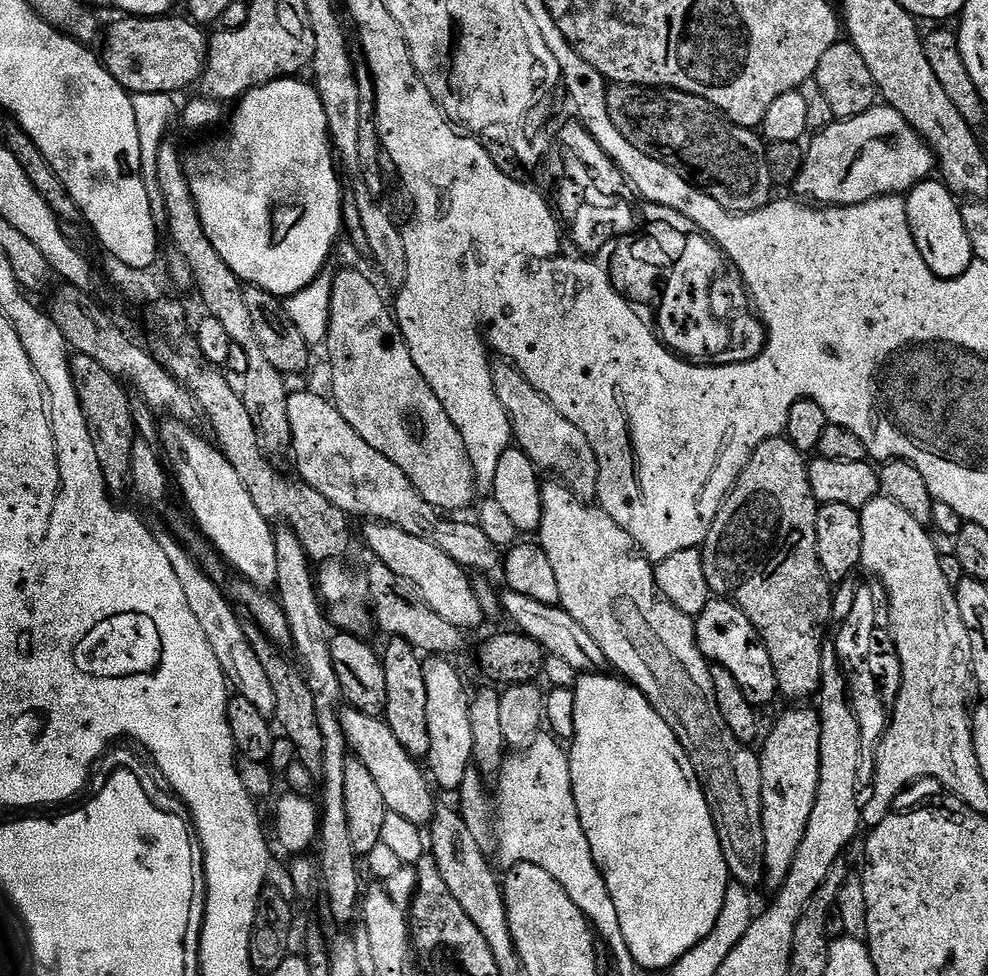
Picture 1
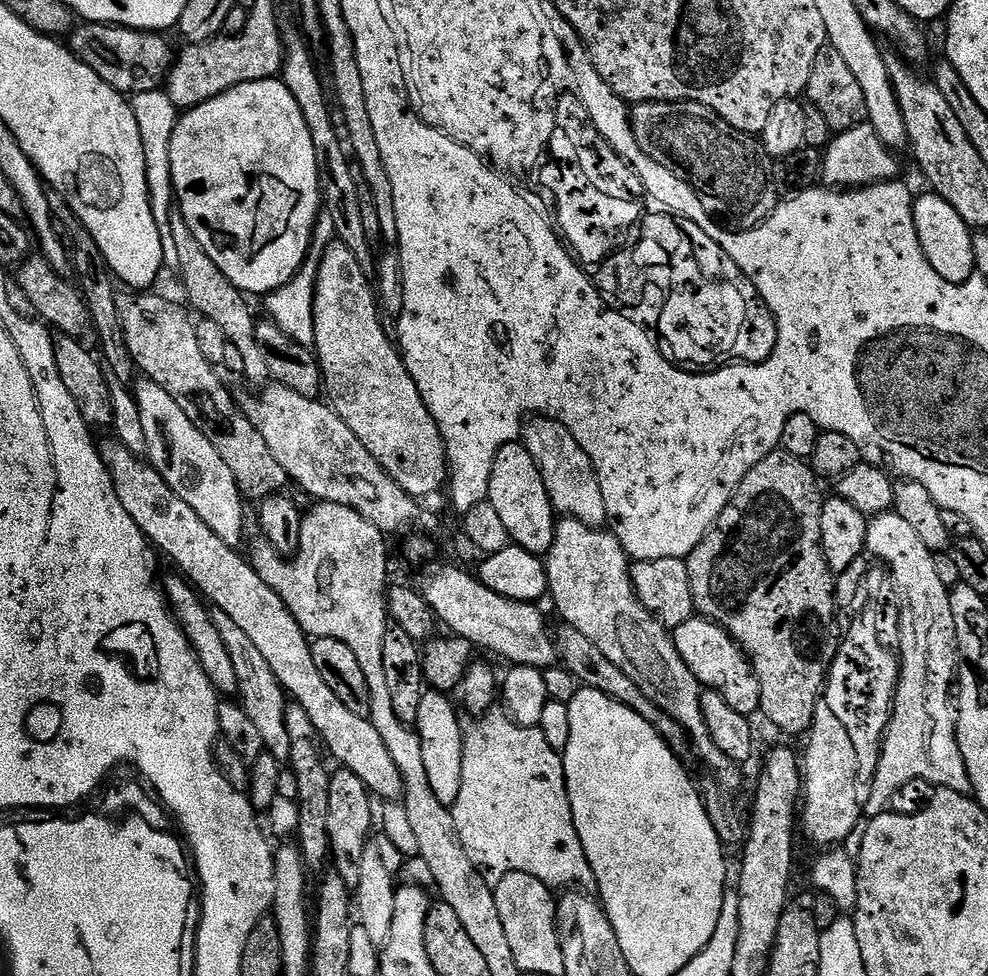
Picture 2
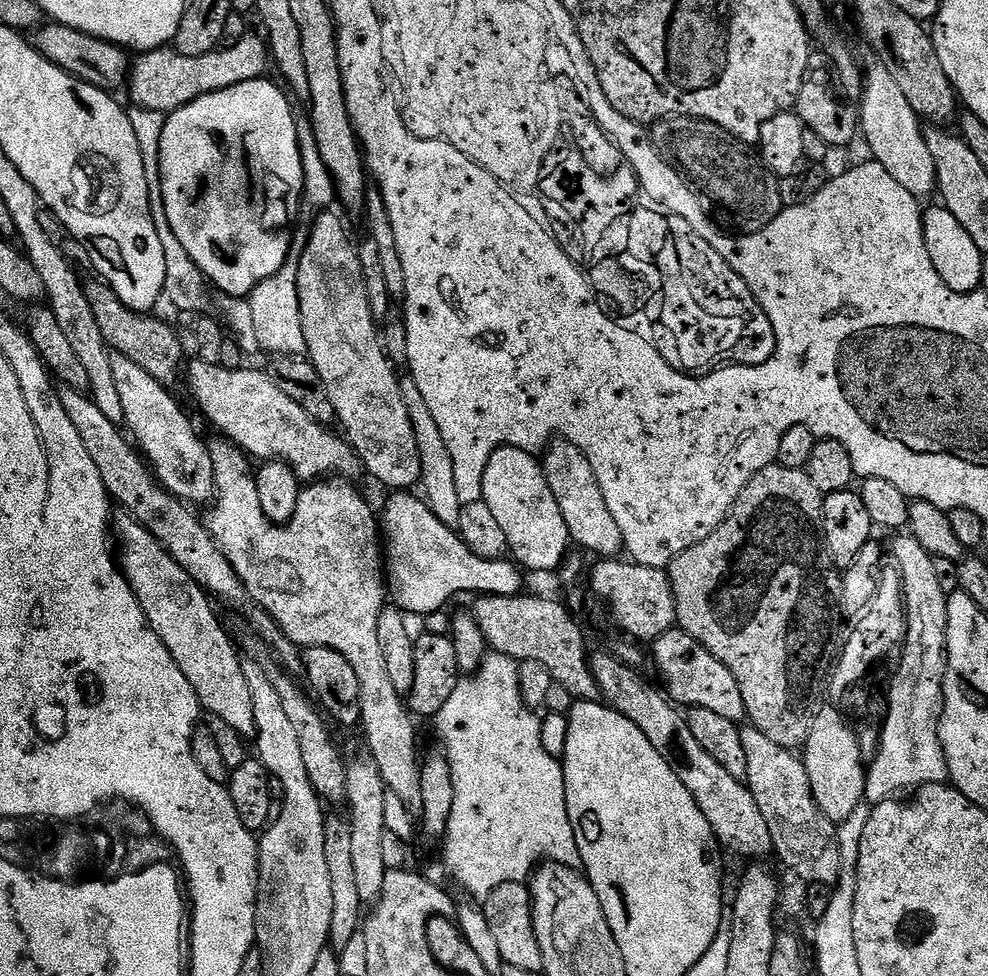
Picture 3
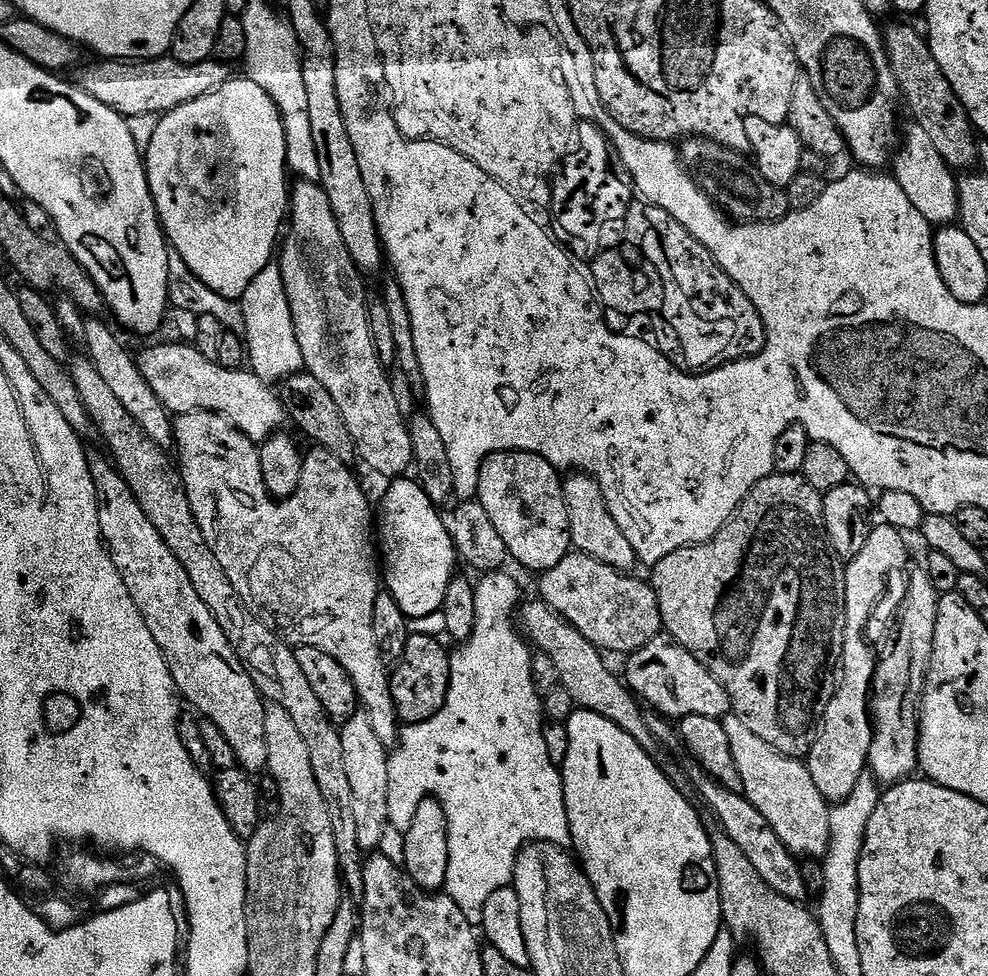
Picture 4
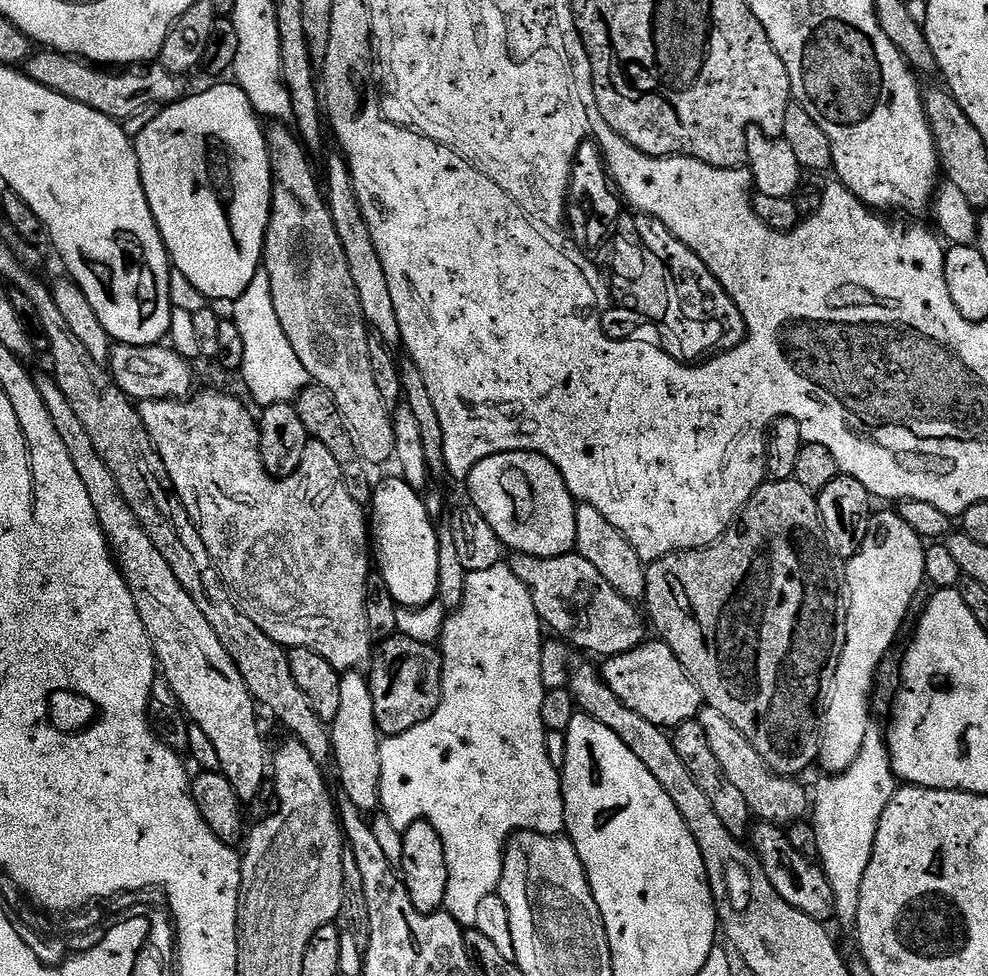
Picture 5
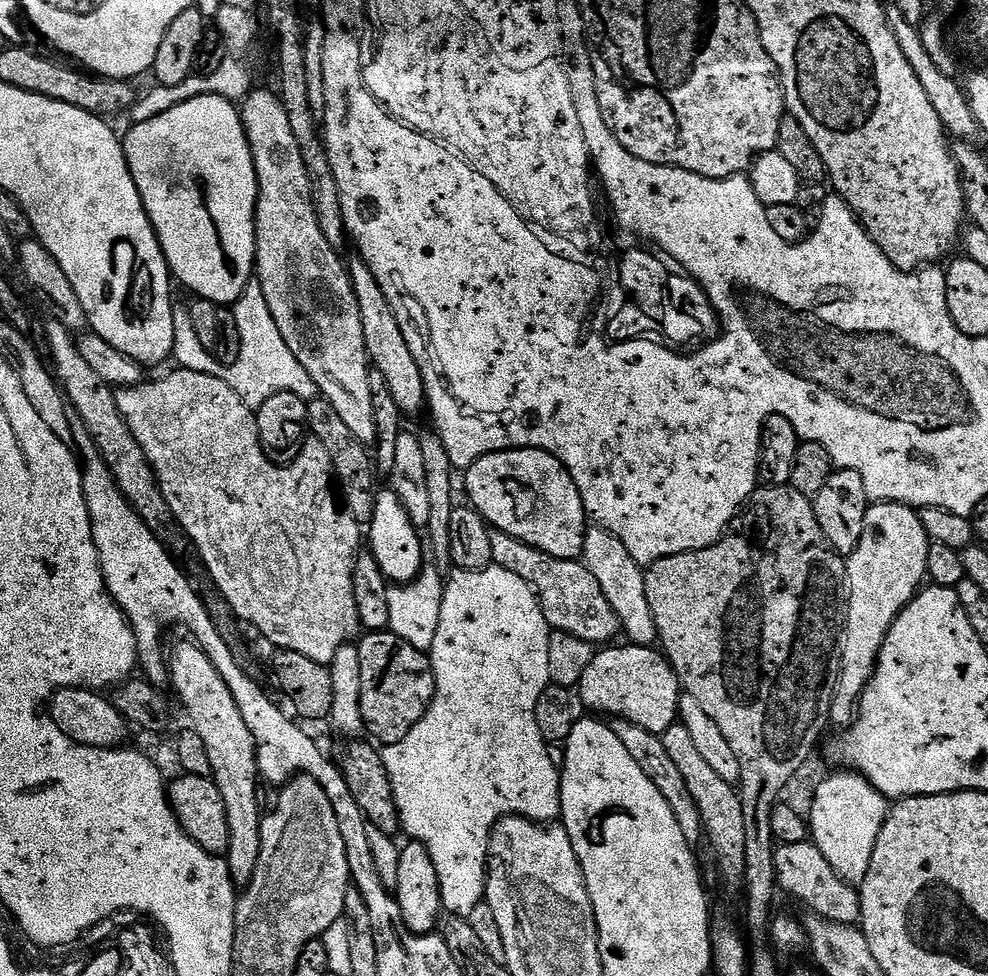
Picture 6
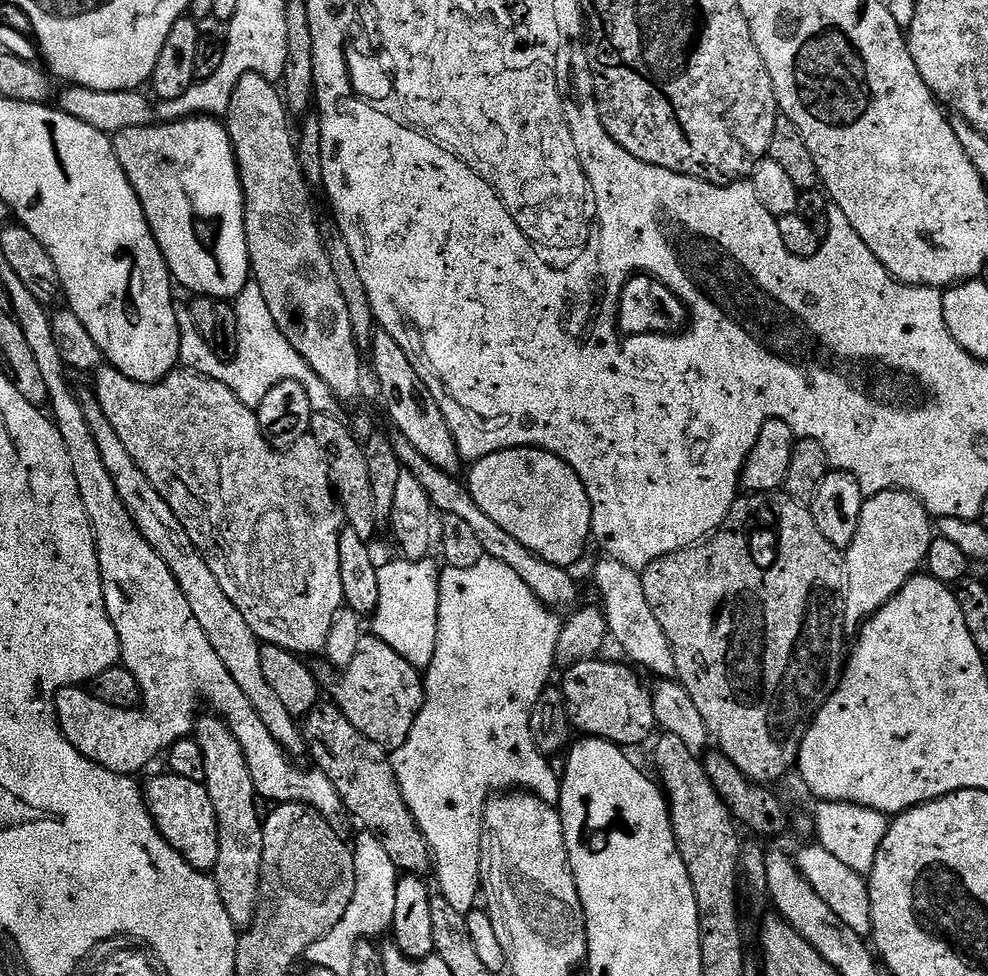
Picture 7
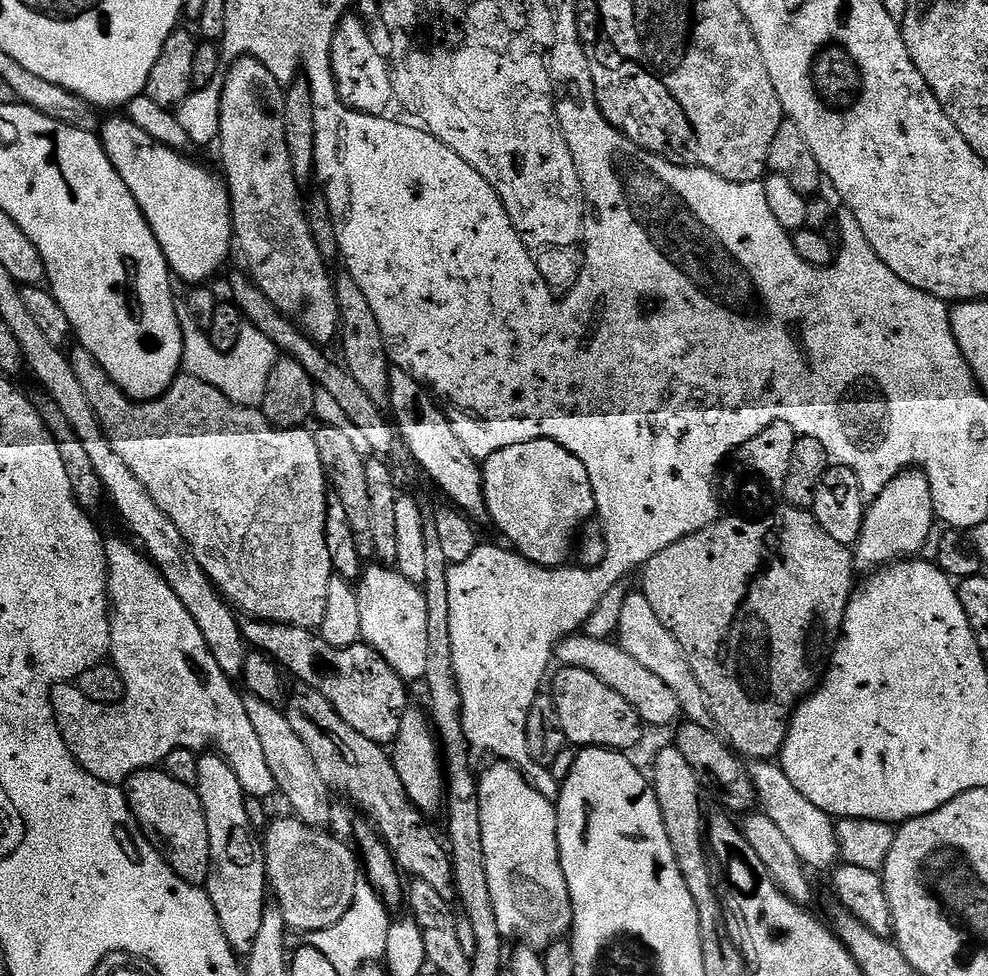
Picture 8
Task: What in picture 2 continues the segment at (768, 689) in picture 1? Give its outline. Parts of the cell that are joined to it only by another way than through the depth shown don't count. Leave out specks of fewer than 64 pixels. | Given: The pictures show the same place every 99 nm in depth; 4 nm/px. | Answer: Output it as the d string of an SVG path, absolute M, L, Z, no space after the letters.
M696 614L682 622L682 626L671 629L671 634L678 654L682 654L682 662L690 666L694 678L698 678L705 689L722 694L738 714L752 718L760 712L760 687L752 662L726 629Z

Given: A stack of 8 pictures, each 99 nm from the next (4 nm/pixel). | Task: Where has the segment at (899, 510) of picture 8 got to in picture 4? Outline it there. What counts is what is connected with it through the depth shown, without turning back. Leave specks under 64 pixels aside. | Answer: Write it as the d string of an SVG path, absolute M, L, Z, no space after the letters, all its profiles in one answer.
M880 522L873 527L870 538L866 538L866 546L862 546L862 550L850 561L847 561L846 567L844 569L844 577L846 578L846 630L844 631L844 655L842 657L842 671L838 676L838 683L836 685L836 693L830 698L830 702L824 708L824 714L820 722L820 730L816 733L814 738L814 746L811 750L808 751L806 757L806 763L808 769L810 770L810 778L814 778L814 786L818 786L818 790L822 790L824 797L829 800L829 802L839 802L845 800L846 797L850 794L850 790L854 790L854 786L858 786L858 782L864 775L866 775L866 769L868 768L868 755L870 754L870 746L872 745L872 717L870 715L870 697L872 694L872 679L876 673L876 666L878 663L878 652L875 652L874 649L868 645L869 637L866 633L869 631L870 625L872 623L872 615L874 610L878 606L878 602L882 598L882 594L886 590L888 581L893 575L892 572L895 568L900 568L908 560L908 544L906 541L905 533L899 532L896 528L892 528L889 524Z

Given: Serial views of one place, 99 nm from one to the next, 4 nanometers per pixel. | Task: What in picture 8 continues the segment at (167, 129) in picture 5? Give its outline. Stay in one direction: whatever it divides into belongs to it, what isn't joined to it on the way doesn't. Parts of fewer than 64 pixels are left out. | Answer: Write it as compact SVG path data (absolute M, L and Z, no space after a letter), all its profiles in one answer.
M120 120L103 121L102 127L99 129L98 135L101 142L104 143L105 148L108 149L108 157L114 166L114 170L118 170L118 174L122 178L122 182L126 182L126 186L130 186L130 194L134 194L134 198L138 202L138 206L142 210L142 214L146 218L146 222L150 226L150 230L154 234L154 238L158 242L158 246L162 250L162 254L166 258L168 267L177 281L185 280L185 285L200 286L223 266L228 260L228 255L234 252L234 237L232 234L232 198L228 195L228 189L225 181L218 178L208 168L203 168L200 164L195 164L190 157L184 156L188 154L181 154L177 149L167 148L162 142L158 142L154 138L150 138L150 134L146 134L146 130L138 130L138 126L134 122L123 124Z

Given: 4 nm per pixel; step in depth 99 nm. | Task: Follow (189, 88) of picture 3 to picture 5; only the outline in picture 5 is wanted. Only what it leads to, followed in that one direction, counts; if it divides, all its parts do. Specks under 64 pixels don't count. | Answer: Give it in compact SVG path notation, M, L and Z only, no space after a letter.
M40 50L28 57L26 75L74 102L82 102L82 106L90 106L90 110L98 110L112 120L121 122L129 120L151 104L172 105L186 92L185 77L175 76L158 62L145 62L131 70L109 70L83 58L73 58L64 52L51 50Z

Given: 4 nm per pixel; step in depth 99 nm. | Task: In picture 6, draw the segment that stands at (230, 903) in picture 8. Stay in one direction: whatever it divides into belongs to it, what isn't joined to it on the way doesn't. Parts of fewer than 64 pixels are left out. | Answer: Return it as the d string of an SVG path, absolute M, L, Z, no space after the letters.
M185 638L176 644L166 656L170 688L176 691L184 712L188 715L191 731L202 738L206 746L206 755L210 757L211 779L216 781L218 794L222 794L222 802L226 806L226 826L230 826L230 842L226 859L232 875L232 882L243 886L250 882L254 874L254 866L258 864L260 853L260 822L262 815L258 808L255 788L261 783L258 762L256 761L256 743L254 734L242 719L238 711L238 702L234 702L234 694L230 694L230 686L222 682L222 674L210 662L200 645Z

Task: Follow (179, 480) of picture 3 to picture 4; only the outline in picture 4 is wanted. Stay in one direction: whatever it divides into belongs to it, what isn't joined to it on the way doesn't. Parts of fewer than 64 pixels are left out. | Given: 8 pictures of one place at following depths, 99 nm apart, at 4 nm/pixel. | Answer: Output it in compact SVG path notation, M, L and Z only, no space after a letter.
M100 318L86 319L86 334L82 342L84 346L88 346L87 357L98 370L98 374L102 374L106 386L110 386L110 391L118 397L118 402L122 402L122 406L126 406L126 410L134 414L138 426L142 426L142 430L150 434L152 441L161 446L171 445L174 440L173 417L158 398L158 394L154 394L154 390L150 388L150 382L146 382L134 356L124 349L123 342L112 333L111 326L102 321Z

